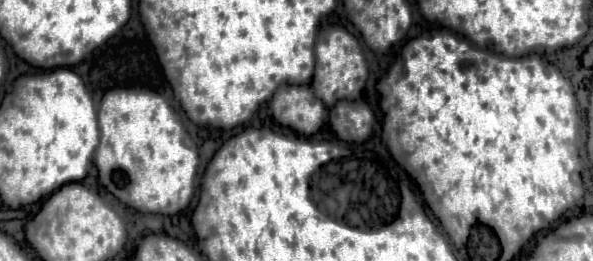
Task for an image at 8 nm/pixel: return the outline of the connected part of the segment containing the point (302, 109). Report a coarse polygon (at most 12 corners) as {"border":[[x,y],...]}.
{"border":[[309,84],[279,86],[269,106],[305,136],[327,112]]}

